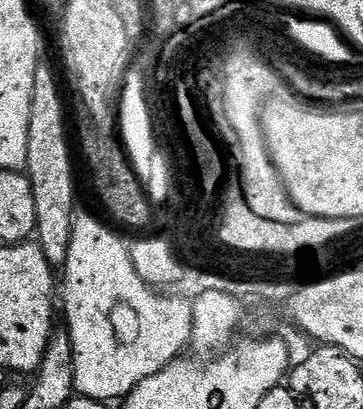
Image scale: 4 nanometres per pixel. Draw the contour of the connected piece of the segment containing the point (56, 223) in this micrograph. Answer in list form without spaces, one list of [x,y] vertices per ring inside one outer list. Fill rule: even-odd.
[[[47,66],[37,68],[34,74],[34,94],[30,102],[30,138],[26,142],[26,175],[34,190],[34,210],[36,211],[35,239],[46,254],[53,270],[63,269],[68,260],[72,239],[72,211],[76,208],[76,176],[72,173],[72,152],[68,149],[68,124],[64,121],[64,100],[56,85],[56,76]]]

